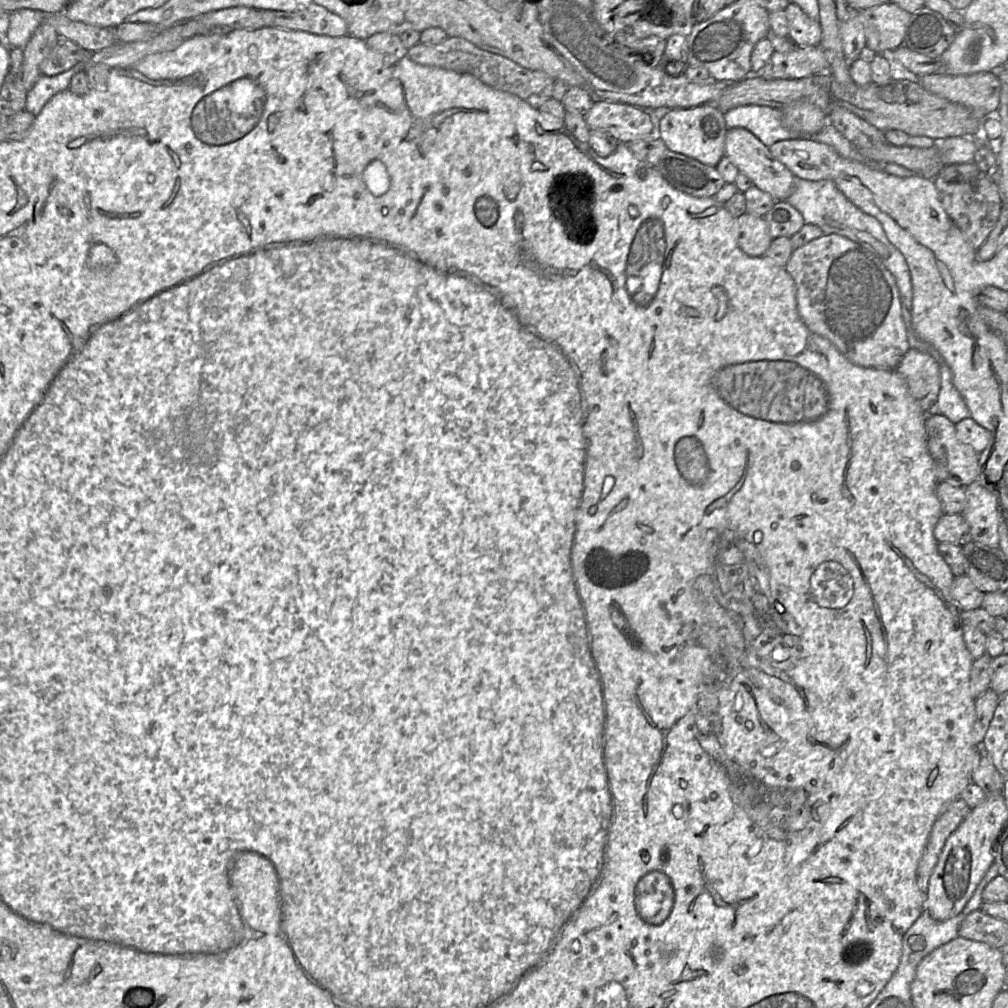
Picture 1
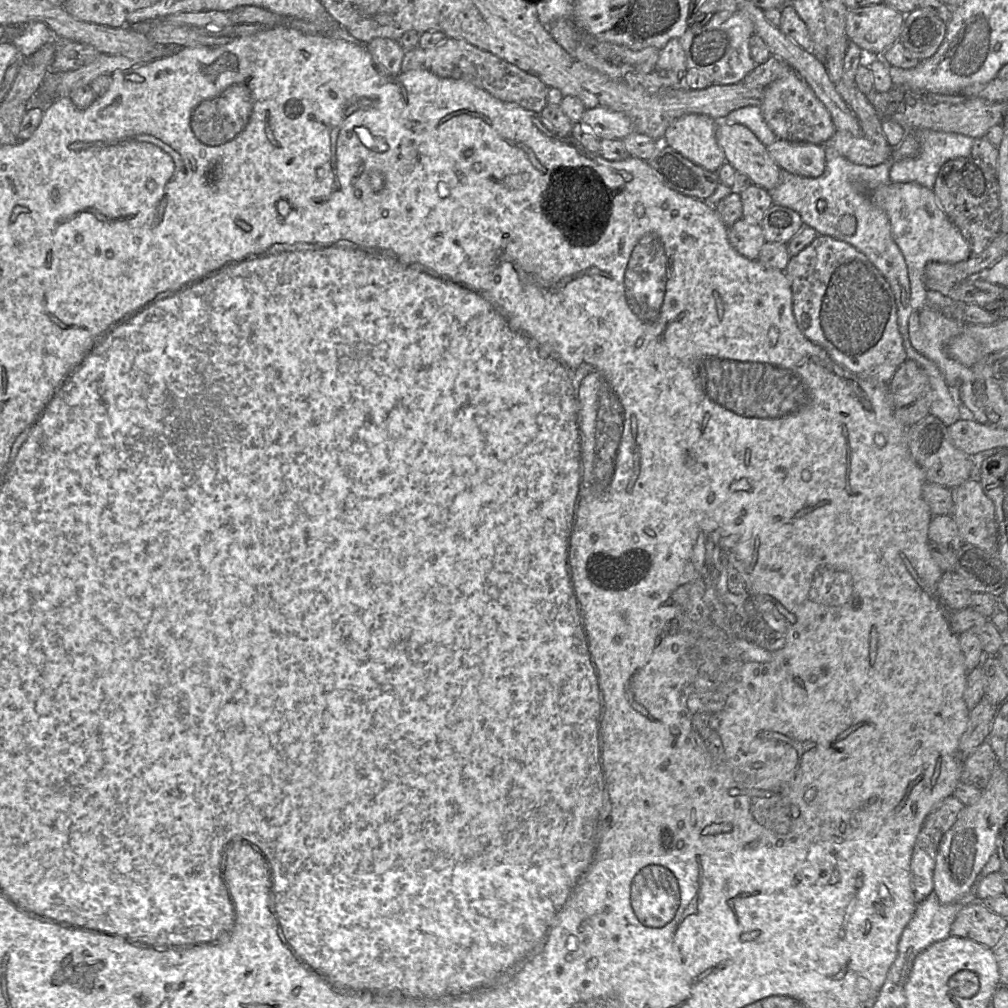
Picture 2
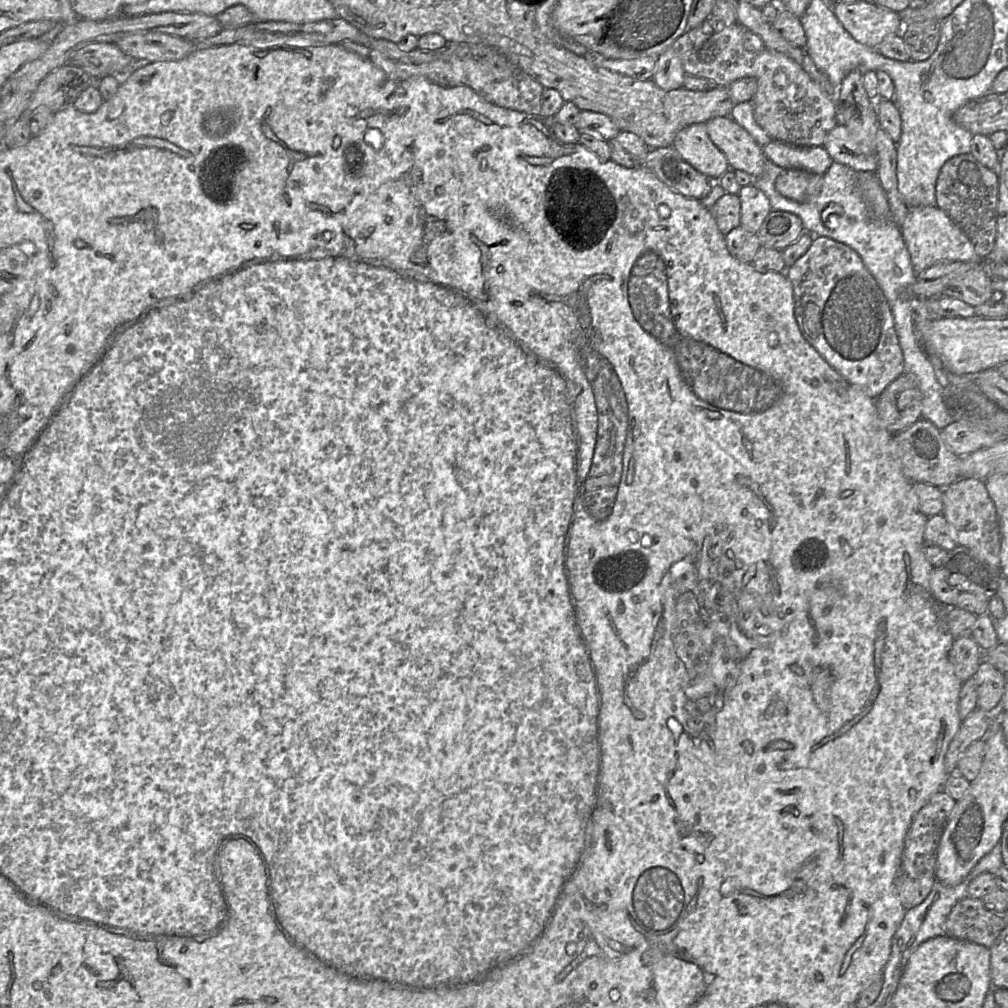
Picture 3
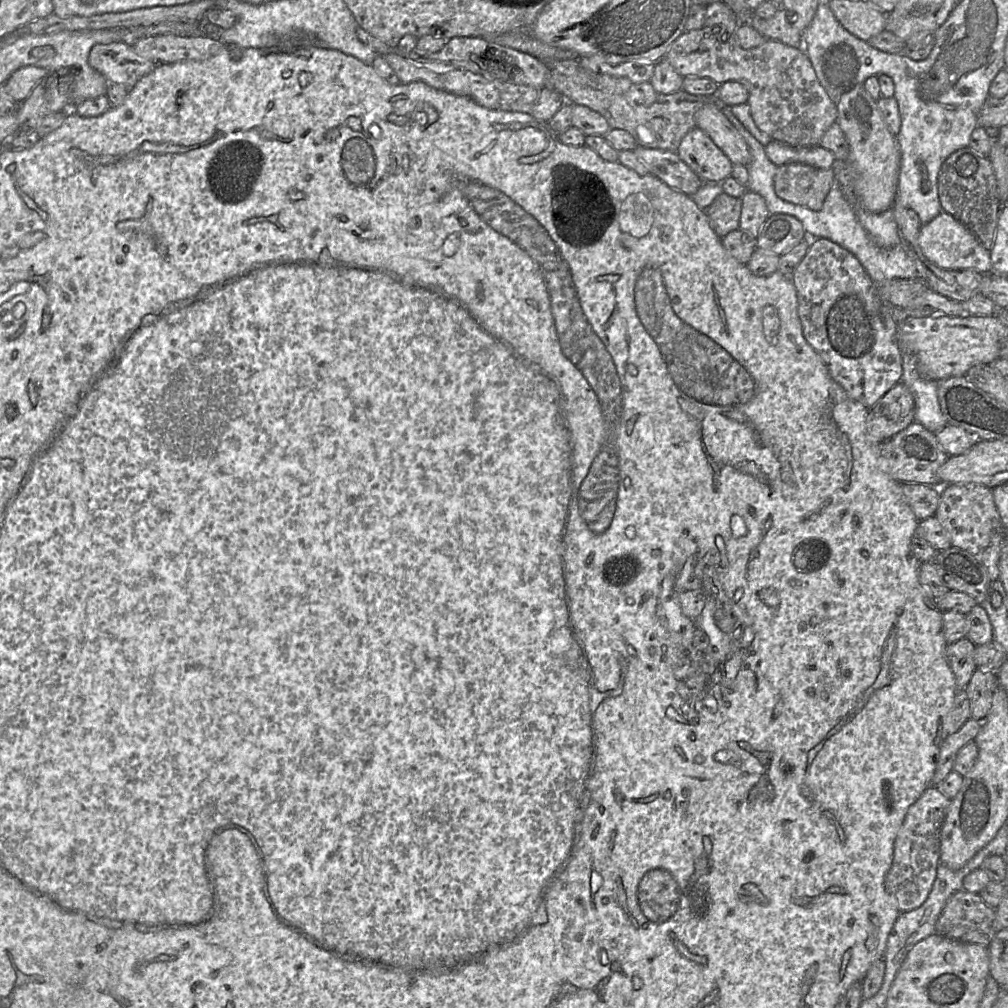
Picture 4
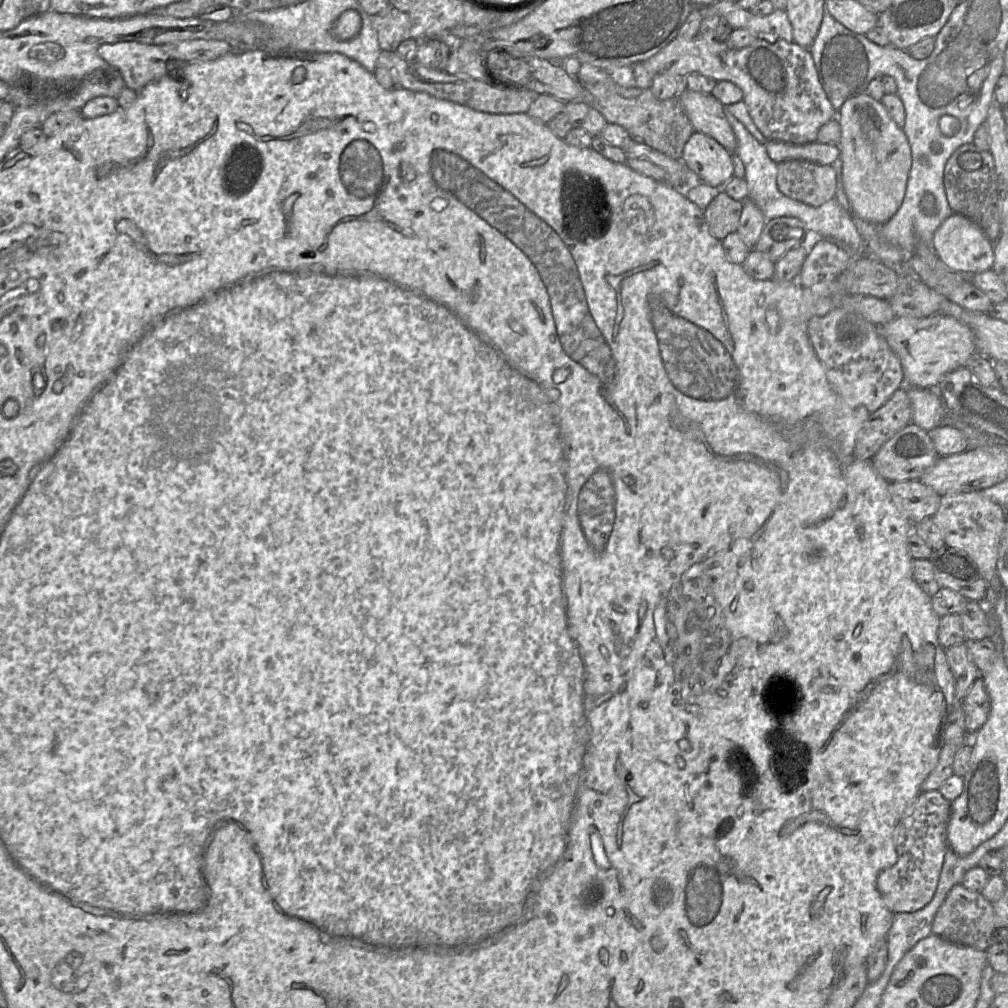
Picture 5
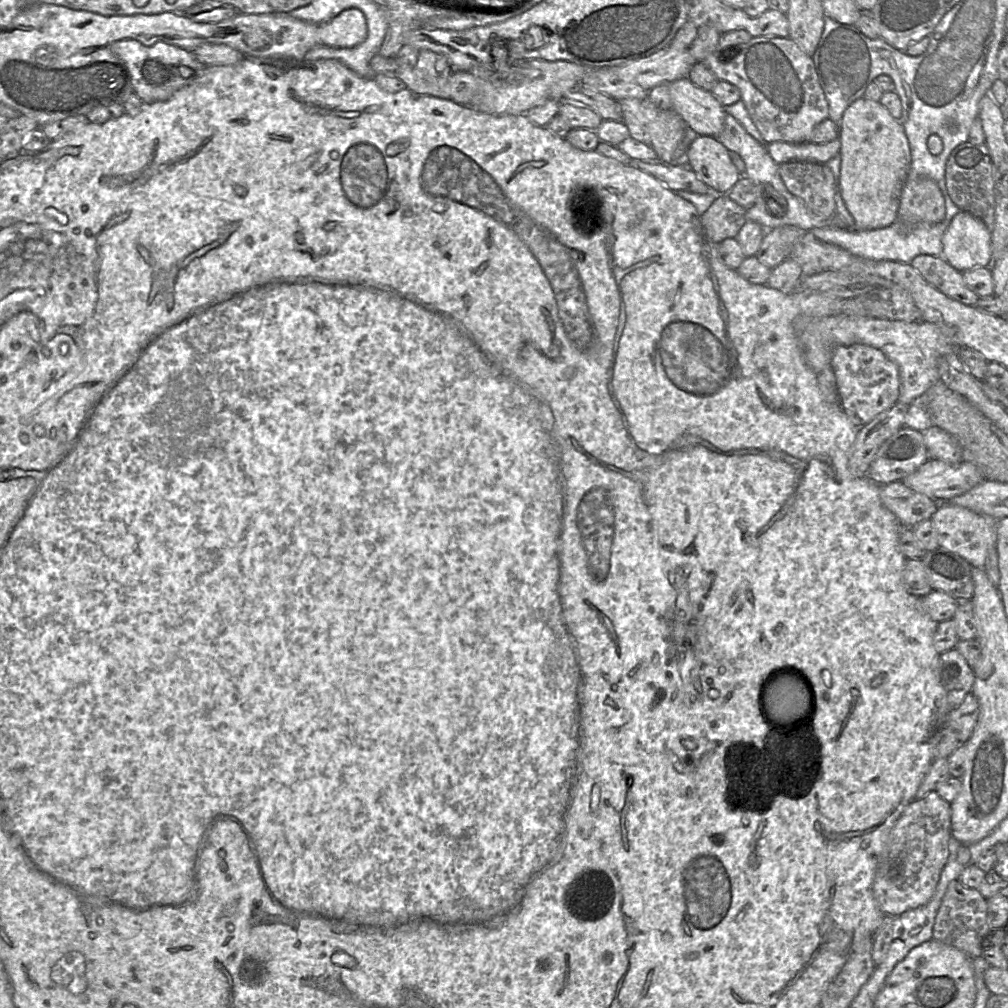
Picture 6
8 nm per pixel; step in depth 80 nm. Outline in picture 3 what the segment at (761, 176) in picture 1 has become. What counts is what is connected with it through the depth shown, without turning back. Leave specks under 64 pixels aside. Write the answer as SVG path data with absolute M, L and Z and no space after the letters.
M729 116L715 117L706 122L706 128L731 169L744 171L753 178L763 173L767 162L763 147L737 122Z

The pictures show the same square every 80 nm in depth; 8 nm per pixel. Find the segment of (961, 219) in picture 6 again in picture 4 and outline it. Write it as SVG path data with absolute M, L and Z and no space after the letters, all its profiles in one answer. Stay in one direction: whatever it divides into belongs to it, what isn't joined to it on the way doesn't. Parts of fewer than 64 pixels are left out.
M941 212L930 222L920 227L919 246L931 262L949 270L975 270L983 274L993 271L990 251L985 249L973 233L946 212Z

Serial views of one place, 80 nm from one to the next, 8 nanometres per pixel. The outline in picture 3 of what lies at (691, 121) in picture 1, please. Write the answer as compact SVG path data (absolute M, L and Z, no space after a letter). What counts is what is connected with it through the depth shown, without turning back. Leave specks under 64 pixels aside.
M706 123L681 129L672 146L686 162L712 180L719 180L731 169L723 152L711 141Z

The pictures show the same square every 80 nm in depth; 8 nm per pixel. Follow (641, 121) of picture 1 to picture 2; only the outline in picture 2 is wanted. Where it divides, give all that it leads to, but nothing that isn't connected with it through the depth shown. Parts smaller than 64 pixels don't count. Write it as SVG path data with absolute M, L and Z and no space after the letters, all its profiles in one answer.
M605 107L586 109L581 122L601 140L622 140L633 132L633 124L628 116Z

